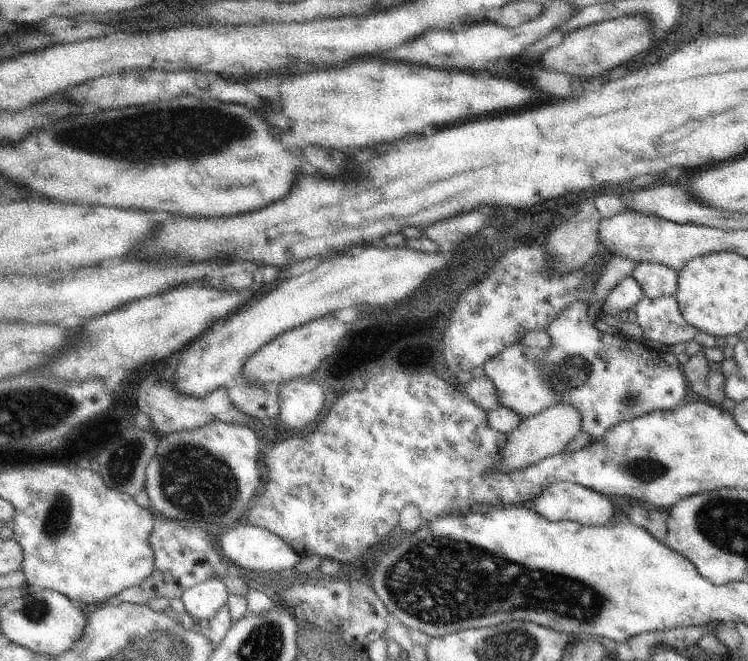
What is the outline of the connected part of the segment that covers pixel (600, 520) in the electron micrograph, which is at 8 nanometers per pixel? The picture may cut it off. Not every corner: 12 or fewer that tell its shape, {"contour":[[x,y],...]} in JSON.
{"contour":[[550,484],[530,505],[546,520],[594,528],[620,515],[608,495]]}

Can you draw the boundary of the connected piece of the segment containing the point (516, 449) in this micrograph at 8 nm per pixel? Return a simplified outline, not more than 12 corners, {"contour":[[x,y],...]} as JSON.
{"contour":[[572,404],[552,405],[508,434],[496,472],[566,448],[580,430]]}

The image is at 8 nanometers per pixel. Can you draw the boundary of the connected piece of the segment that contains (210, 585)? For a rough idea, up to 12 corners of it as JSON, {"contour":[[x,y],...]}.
{"contour":[[207,579],[181,599],[193,618],[210,620],[227,604],[224,580]]}

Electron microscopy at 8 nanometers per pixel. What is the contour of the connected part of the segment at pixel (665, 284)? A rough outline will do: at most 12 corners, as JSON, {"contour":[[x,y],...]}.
{"contour":[[640,263],[632,276],[646,297],[676,296],[679,271]]}

